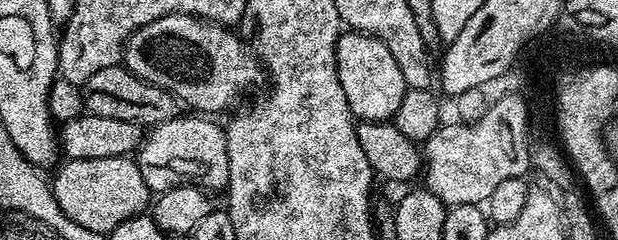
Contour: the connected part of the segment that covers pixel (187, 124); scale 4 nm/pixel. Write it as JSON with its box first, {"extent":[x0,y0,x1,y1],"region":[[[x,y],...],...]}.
{"extent":[135,113,230,193],"region":[[[196,113],[186,115],[155,124],[135,152],[136,164],[149,192],[159,193],[185,186],[184,171],[200,171],[199,186],[209,192],[223,192],[228,186],[230,161],[226,153],[225,128],[212,120],[215,118],[201,117]]]}

